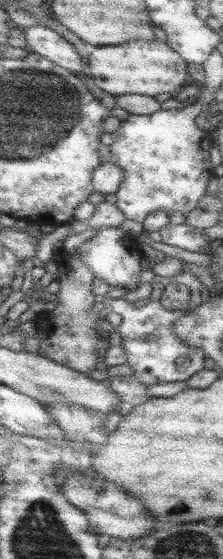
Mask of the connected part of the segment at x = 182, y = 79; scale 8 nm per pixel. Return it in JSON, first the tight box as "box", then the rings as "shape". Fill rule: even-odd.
{"box":[87,38,189,98],"shape":[[[157,38],[92,47],[87,58],[87,76],[98,89],[111,95],[137,94],[151,98],[163,93],[175,95],[189,83],[188,63],[167,42]]]}

